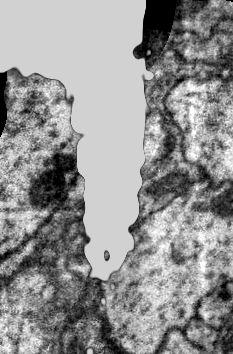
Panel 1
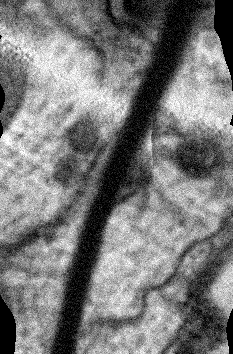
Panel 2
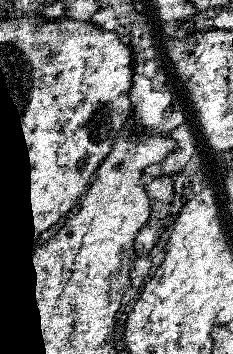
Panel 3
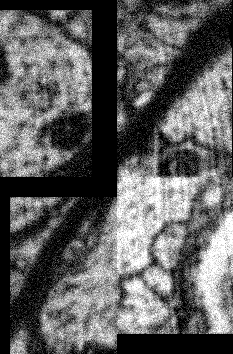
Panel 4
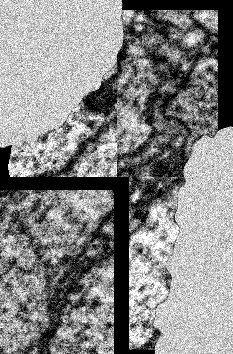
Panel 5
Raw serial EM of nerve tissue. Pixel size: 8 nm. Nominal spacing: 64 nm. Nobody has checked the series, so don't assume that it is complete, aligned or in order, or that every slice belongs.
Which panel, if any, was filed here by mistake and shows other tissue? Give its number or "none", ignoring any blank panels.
none

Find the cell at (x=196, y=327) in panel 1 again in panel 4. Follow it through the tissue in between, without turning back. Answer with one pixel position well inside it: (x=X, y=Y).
(x=163, y=283)

